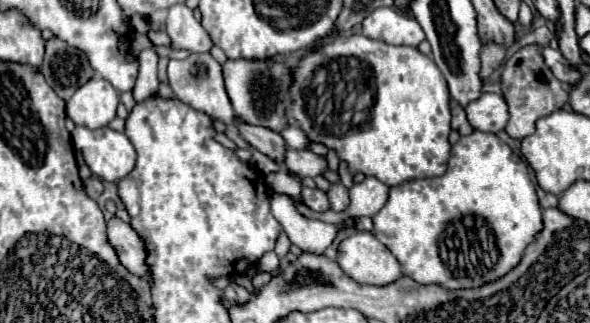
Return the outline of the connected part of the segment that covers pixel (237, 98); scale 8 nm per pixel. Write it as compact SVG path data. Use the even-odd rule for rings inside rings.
M228 59L222 69L228 97L242 123L260 125L276 133L288 127L288 85L292 85L290 63L278 63L272 59Z

